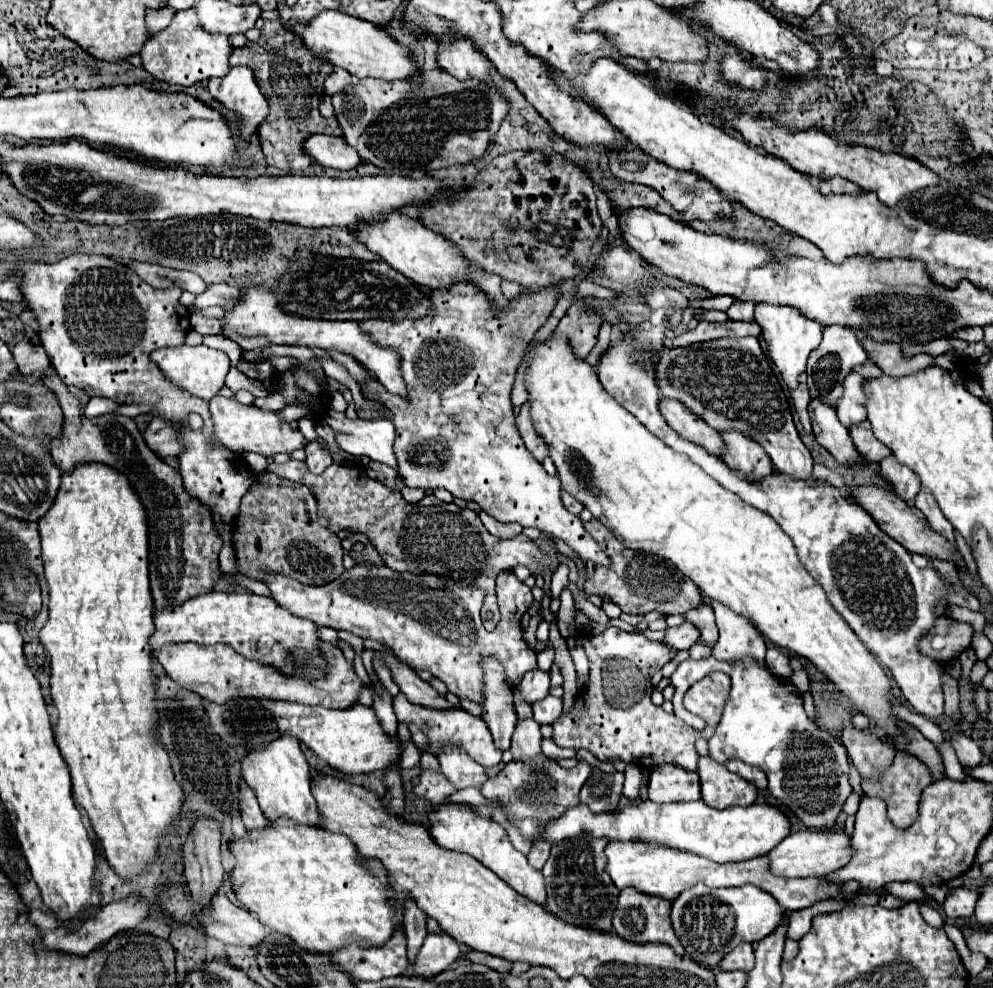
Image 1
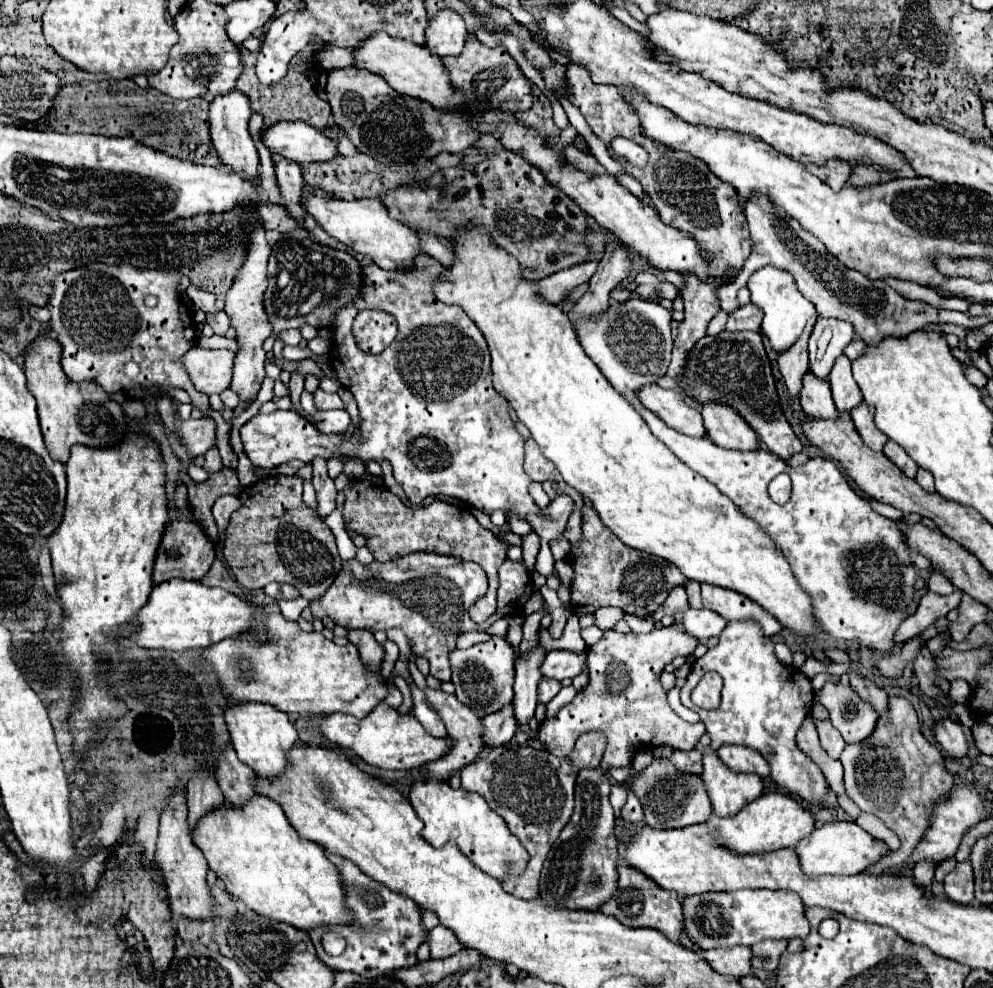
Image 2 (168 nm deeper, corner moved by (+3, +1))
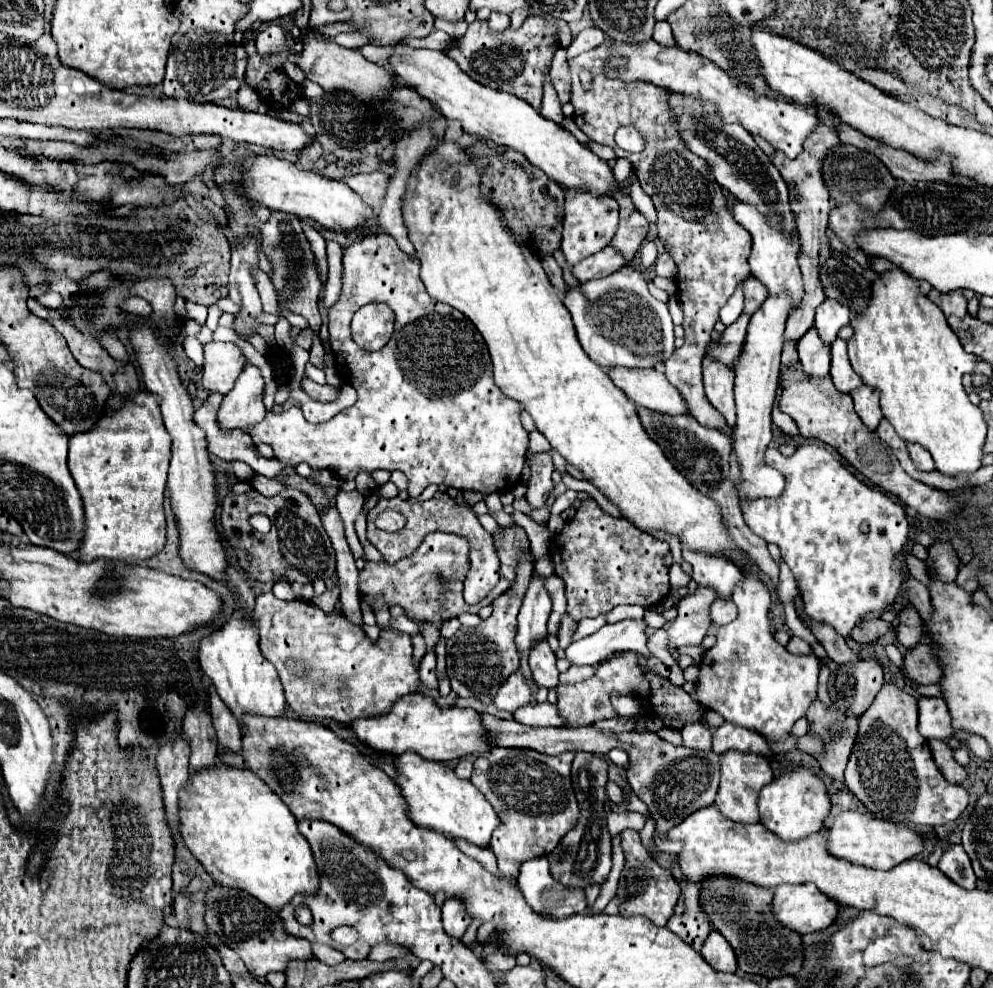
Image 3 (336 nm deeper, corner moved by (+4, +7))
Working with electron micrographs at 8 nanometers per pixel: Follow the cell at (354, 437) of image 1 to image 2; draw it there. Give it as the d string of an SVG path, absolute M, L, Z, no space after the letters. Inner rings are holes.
M344 409L318 411L314 419L316 419L316 429L326 435L344 435L350 427L350 417Z

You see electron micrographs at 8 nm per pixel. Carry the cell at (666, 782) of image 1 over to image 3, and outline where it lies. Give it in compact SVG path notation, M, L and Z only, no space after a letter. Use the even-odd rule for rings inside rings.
M703 721L691 723L691 725L683 727L681 733L683 733L683 745L685 747L711 751L711 729L707 723L703 723Z

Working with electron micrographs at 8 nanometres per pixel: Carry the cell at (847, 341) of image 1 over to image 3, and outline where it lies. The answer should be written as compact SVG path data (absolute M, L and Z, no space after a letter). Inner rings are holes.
M825 299L819 307L817 307L817 315L815 315L815 327L821 335L821 339L831 345L837 339L837 331L841 327L845 327L851 321L851 311L849 307L841 305L835 299Z

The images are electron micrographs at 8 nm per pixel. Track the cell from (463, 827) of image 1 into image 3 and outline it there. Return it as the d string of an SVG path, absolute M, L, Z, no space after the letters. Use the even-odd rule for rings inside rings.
M415 753L395 757L395 769L395 783L397 787L401 787L401 793L405 795L403 799L407 803L407 815L415 825L443 835L449 833L453 837L467 839L477 847L483 847L491 841L491 833L501 821L489 805L489 801L471 781L459 779L449 765L441 761L423 759Z

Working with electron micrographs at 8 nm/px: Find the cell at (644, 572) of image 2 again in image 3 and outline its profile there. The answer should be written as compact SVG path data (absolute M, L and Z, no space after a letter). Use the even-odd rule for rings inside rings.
M585 499L573 519L565 523L559 535L551 539L549 555L555 565L555 575L563 579L565 583L565 597L567 597L567 615L573 621L579 621L583 617L597 617L601 613L609 613L617 605L641 605L641 607L653 607L657 605L667 591L669 585L669 569L663 565L663 557L669 553L669 543L655 539L649 533L639 531L637 527L631 527L627 519L617 519L607 513L593 501Z

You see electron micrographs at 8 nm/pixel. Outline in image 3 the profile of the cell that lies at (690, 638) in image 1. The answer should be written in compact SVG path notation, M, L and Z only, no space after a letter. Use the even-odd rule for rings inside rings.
M717 599L711 605L711 619L717 625L727 625L735 617L737 617L737 611L735 611L735 603L731 599Z

